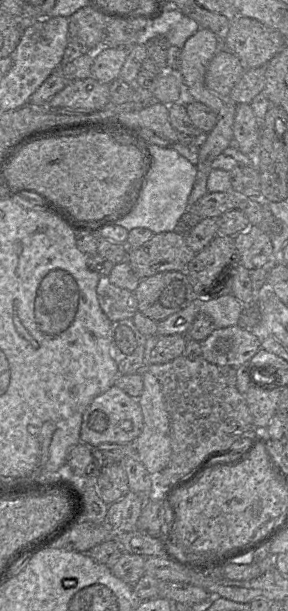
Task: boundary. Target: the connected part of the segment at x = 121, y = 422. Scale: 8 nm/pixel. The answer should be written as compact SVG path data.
M116 385L95 397L82 416L80 441L90 445L103 443L131 445L143 429L143 414L137 399Z

